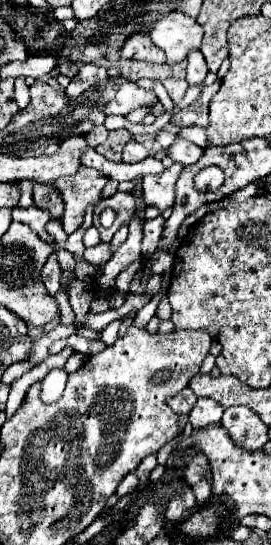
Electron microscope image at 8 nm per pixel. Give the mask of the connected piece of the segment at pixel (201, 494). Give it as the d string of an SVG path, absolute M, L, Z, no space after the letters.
M202 480L200 484L194 484L192 486L192 492L194 492L194 496L196 496L196 500L198 500L198 504L204 504L208 498L210 498L210 484L206 482L206 480Z

